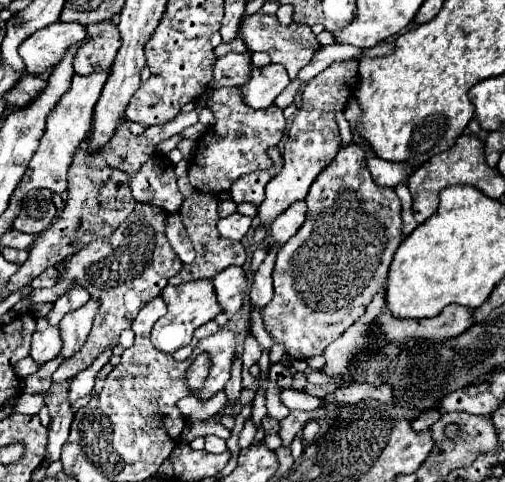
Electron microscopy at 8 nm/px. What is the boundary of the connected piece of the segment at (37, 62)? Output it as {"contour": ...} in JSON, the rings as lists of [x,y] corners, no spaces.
{"contour":[[[51,23],[49,27],[33,33],[21,47],[19,55],[31,75],[43,75],[61,61],[61,55],[75,43],[85,39],[85,27],[79,23]]]}

